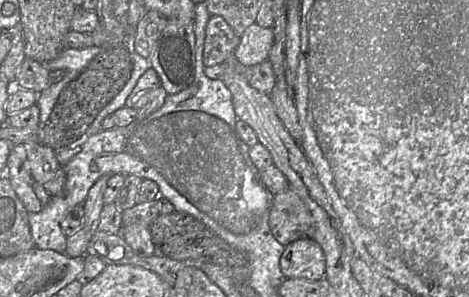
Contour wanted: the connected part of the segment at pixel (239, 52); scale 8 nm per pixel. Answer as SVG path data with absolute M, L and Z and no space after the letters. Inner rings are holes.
M254 23L244 31L234 55L243 66L253 67L268 60L273 43L273 29Z

